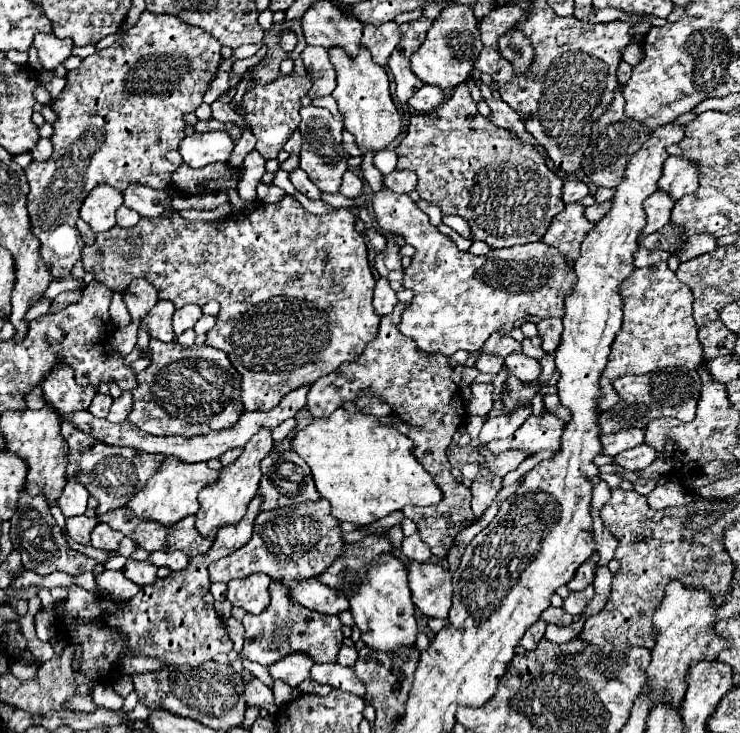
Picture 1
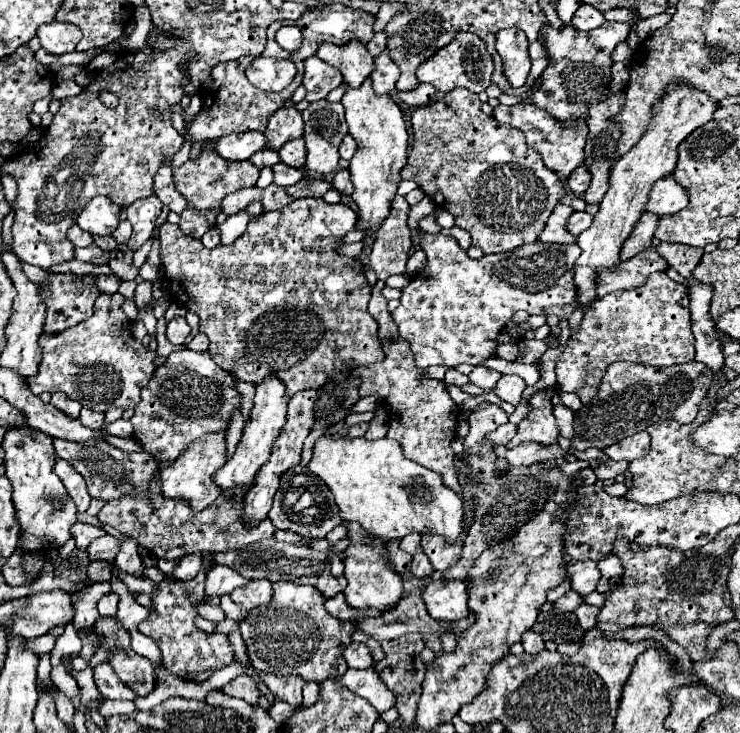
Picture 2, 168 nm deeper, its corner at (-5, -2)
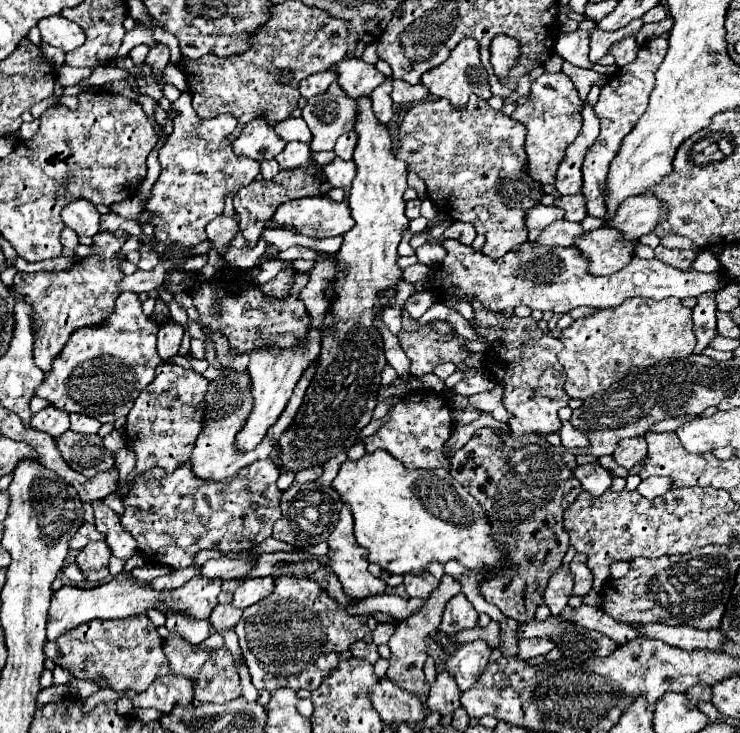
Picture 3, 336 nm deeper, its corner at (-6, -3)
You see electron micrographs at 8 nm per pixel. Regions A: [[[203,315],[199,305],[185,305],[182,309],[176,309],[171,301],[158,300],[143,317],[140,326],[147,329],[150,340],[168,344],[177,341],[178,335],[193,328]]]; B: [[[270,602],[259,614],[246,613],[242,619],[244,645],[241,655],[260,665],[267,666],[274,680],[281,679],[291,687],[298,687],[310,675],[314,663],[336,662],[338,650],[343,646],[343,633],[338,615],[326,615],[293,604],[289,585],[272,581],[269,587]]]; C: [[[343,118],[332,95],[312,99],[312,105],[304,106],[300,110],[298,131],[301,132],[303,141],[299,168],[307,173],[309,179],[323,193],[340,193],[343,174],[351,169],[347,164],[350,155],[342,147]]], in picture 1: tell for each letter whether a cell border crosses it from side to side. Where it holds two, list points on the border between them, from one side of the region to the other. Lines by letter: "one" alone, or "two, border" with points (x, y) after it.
A: two, border (176, 309), (172, 314), (171, 323), (172, 330), (177, 335)
B: two, border (315, 662), (306, 652), (295, 651), (279, 658), (268, 667)
C: two, border (312, 105), (326, 108), (341, 123)

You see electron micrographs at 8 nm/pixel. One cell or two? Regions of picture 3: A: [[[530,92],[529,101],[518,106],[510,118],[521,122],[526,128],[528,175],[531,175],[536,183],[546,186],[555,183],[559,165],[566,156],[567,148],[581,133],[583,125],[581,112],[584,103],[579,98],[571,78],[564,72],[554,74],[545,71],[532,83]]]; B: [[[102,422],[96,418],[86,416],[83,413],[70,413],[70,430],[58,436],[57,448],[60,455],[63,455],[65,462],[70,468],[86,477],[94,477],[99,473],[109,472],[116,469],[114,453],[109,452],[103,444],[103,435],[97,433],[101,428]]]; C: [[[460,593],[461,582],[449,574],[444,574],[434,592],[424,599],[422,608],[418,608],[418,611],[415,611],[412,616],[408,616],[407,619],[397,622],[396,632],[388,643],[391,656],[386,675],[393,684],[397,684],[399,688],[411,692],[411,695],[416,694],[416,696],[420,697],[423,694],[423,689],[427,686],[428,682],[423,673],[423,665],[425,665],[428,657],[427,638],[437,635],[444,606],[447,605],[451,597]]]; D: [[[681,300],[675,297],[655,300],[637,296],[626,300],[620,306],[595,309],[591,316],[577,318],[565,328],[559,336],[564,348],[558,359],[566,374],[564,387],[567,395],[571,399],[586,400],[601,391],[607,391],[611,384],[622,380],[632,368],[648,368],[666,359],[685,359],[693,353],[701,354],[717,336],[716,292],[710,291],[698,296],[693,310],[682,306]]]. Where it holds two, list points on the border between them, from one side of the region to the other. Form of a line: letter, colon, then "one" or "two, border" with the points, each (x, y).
A: one
B: two, border (70, 429), (79, 433), (96, 433)
C: one
D: two, border (692, 310), (692, 331), (696, 339), (693, 348), (694, 352)

